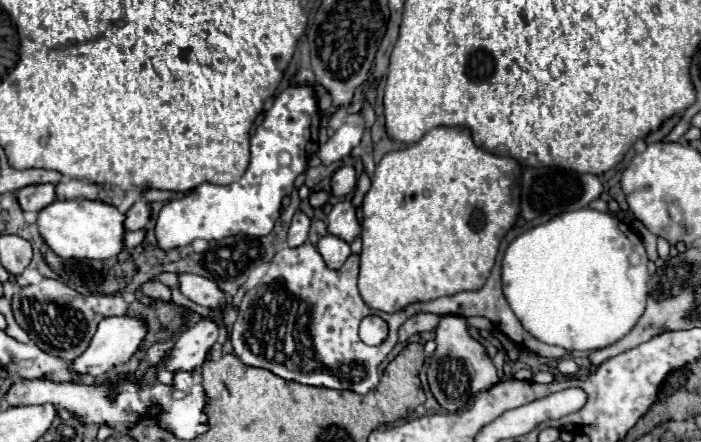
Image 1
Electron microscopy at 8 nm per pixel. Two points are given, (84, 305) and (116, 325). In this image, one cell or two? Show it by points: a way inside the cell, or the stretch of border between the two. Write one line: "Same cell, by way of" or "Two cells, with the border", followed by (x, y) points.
Two cells, with the border (73, 362), (86, 351), (93, 335), (96, 333), (98, 324), (104, 318), (127, 314)

